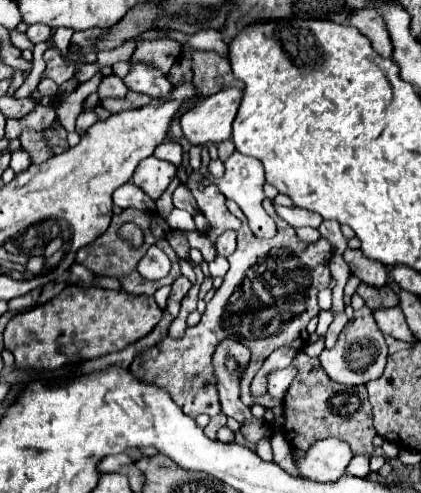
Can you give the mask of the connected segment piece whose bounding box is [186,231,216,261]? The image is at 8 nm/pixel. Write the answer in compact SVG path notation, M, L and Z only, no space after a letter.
M192 231L192 233L186 233L186 237L188 237L190 247L192 247L192 249L198 249L198 251L202 253L204 261L212 261L212 259L216 257L214 247L212 247L212 243L208 241L208 237L206 237L204 233L200 233L200 231Z

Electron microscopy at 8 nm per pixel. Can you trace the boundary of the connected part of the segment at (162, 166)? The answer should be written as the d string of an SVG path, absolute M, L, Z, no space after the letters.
M150 157L150 159L144 159L144 163L136 167L132 183L140 187L152 201L158 201L174 177L176 177L174 165L170 165L168 161Z

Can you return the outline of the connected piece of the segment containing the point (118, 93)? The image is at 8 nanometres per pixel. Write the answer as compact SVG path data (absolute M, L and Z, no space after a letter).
M106 75L98 87L98 95L100 99L106 99L106 97L124 97L128 93L128 87L124 85L124 81L116 75Z

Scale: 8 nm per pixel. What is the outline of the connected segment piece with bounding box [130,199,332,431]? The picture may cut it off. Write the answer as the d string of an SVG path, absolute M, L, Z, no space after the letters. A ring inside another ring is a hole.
M270 199L264 201L264 209L278 225L278 235L272 239L256 239L252 231L246 229L246 217L240 211L240 207L228 201L228 209L242 221L242 227L238 231L238 247L228 257L230 269L224 277L222 287L214 293L212 301L208 303L206 313L202 315L202 321L196 327L188 327L184 331L184 337L180 339L166 335L162 341L158 341L150 349L136 353L130 369L138 379L168 389L174 403L192 419L196 419L200 413L218 415L220 401L216 391L216 379L212 379L212 351L216 351L218 343L222 343L224 339L240 341L252 351L252 361L248 365L248 371L242 377L242 401L248 407L262 405L270 409L276 417L276 429L282 431L284 427L282 399L272 399L272 395L252 397L250 381L274 349L284 345L300 349L308 343L306 325L312 317L320 313L320 307L316 303L316 293L328 287L332 279L328 269L332 251L330 251L330 245L328 247L304 245L298 239L294 227L290 227L274 211L274 203ZM266 275L268 275L266 285L270 285L272 295L260 295L260 279L264 279ZM280 301L282 301L282 313L278 317L282 317L282 323L254 323L254 315L258 311L276 307L280 305Z

